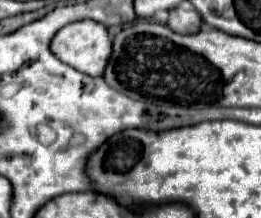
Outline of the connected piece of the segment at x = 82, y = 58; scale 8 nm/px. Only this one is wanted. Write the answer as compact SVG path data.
M91 19L65 25L51 41L51 51L81 73L99 77L109 63L111 35L105 25Z

